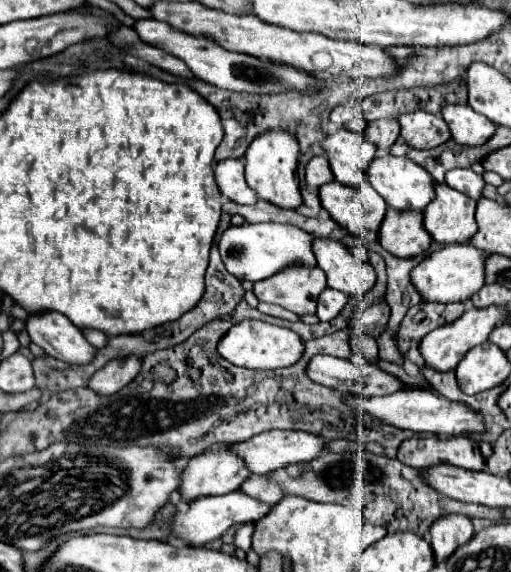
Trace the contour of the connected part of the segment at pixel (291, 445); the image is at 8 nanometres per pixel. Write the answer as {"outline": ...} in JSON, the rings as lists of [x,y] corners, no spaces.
{"outline":[[[269,430],[269,432],[261,432],[249,440],[243,442],[235,442],[231,444],[231,450],[243,460],[245,468],[251,474],[269,474],[273,470],[279,470],[283,466],[289,464],[297,464],[297,462],[309,462],[313,458],[317,458],[317,454],[323,452],[327,440],[321,440],[321,436],[309,436],[307,432],[285,432],[285,430]]]}

